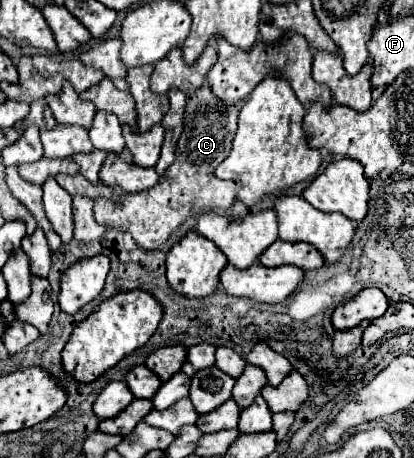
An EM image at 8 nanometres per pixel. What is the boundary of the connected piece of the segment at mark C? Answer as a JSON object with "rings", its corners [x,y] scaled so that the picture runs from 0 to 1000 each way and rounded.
{"rings":[[[495,179],[490,192],[476,192],[476,201],[452,214],[442,288],[428,306],[423,354],[389,384],[384,402],[326,424],[297,419],[287,441],[234,432],[229,480],[263,498],[316,507],[341,541],[374,546],[432,489],[442,489],[461,472],[461,463],[476,467],[500,459],[558,454],[577,419],[577,393],[529,393],[514,376],[558,332],[558,310],[572,288],[572,253],[577,236],[568,227],[543,231]]]}

